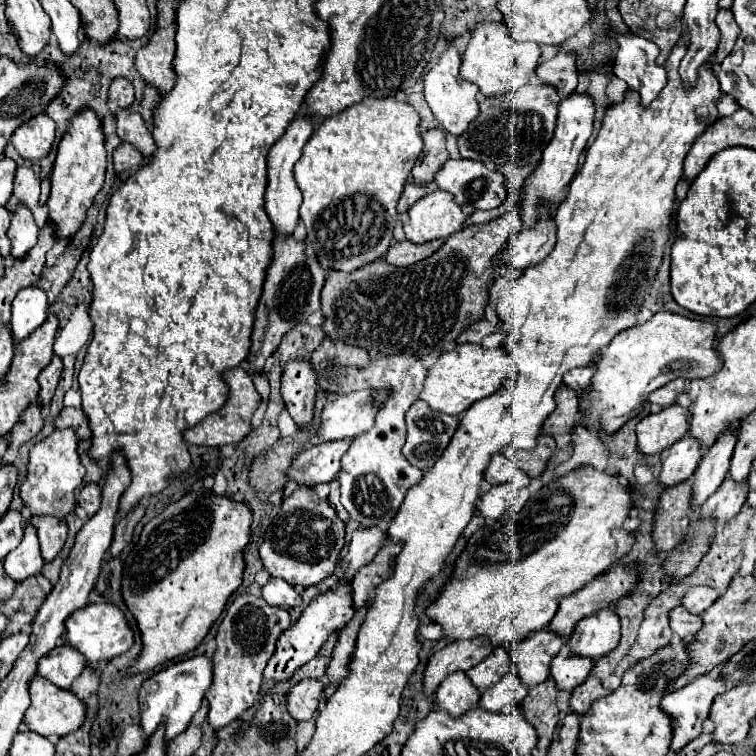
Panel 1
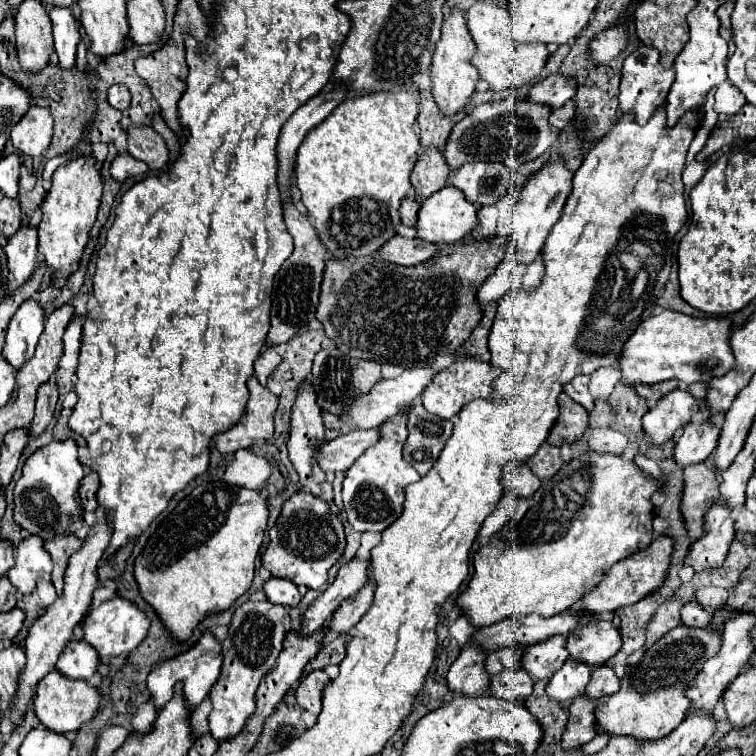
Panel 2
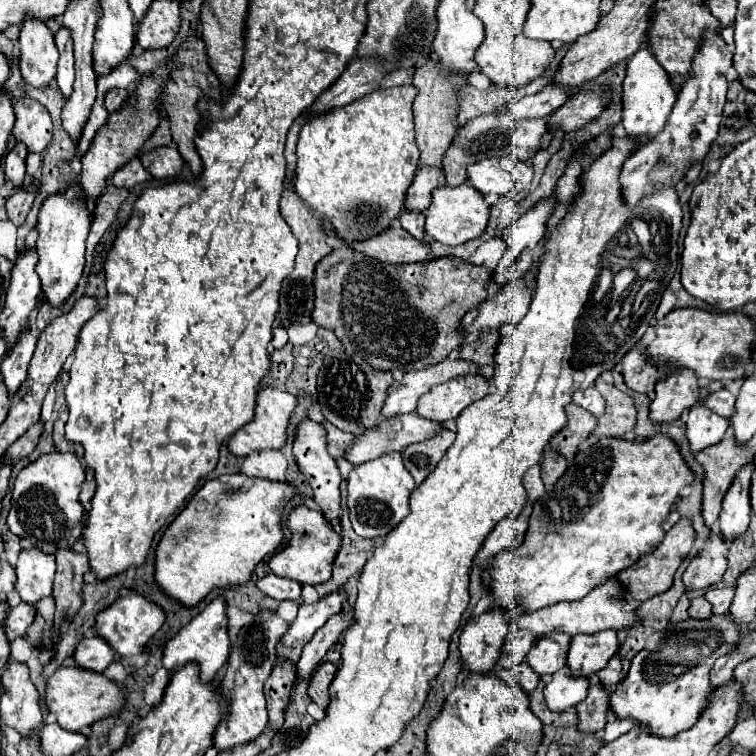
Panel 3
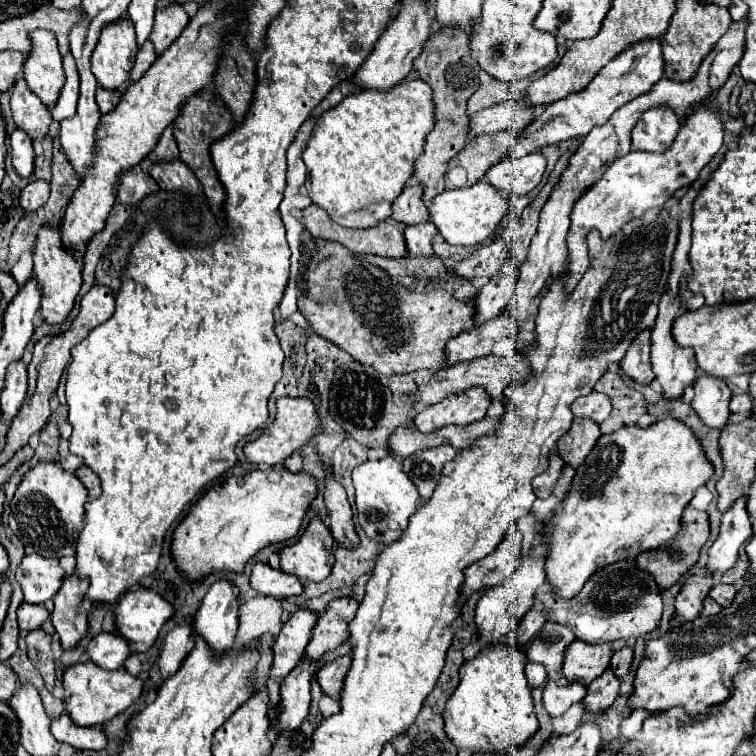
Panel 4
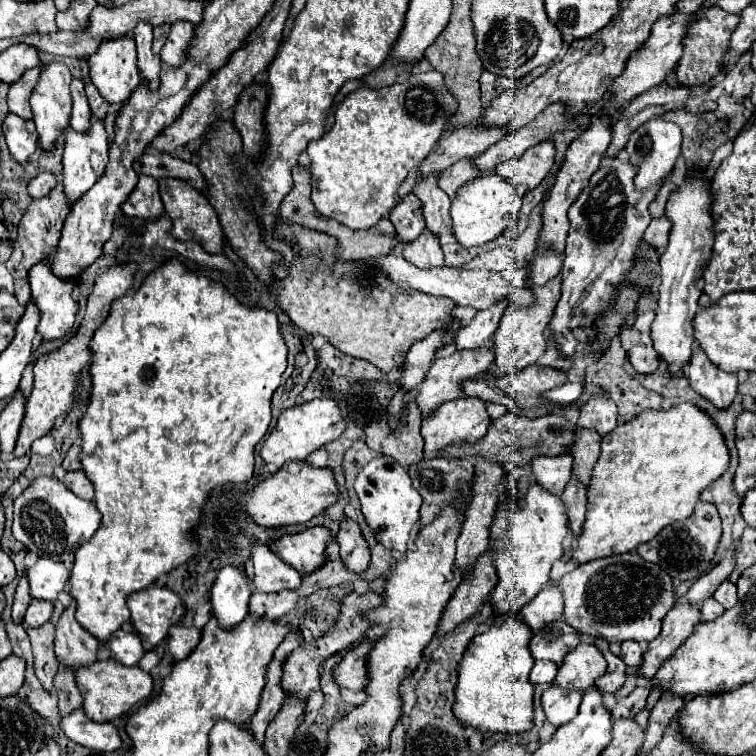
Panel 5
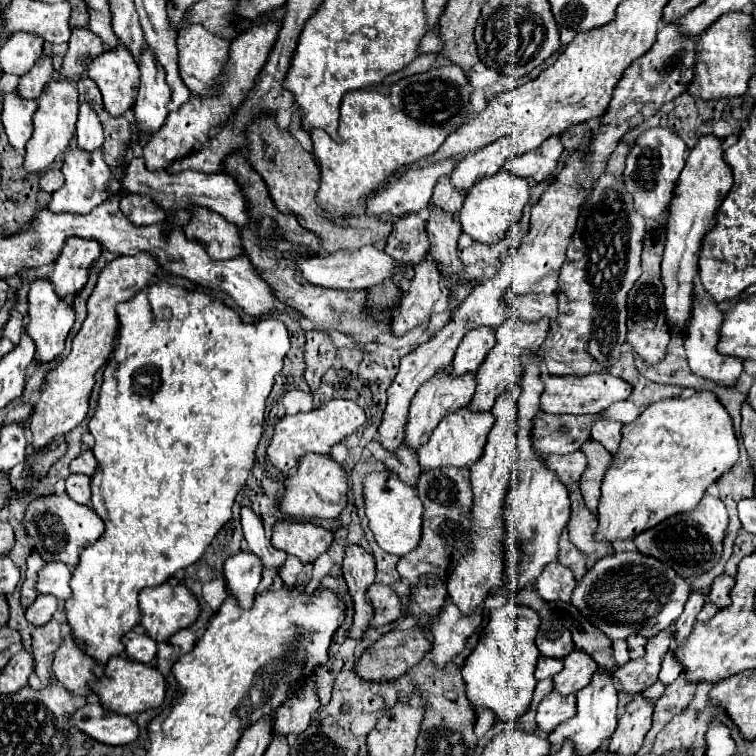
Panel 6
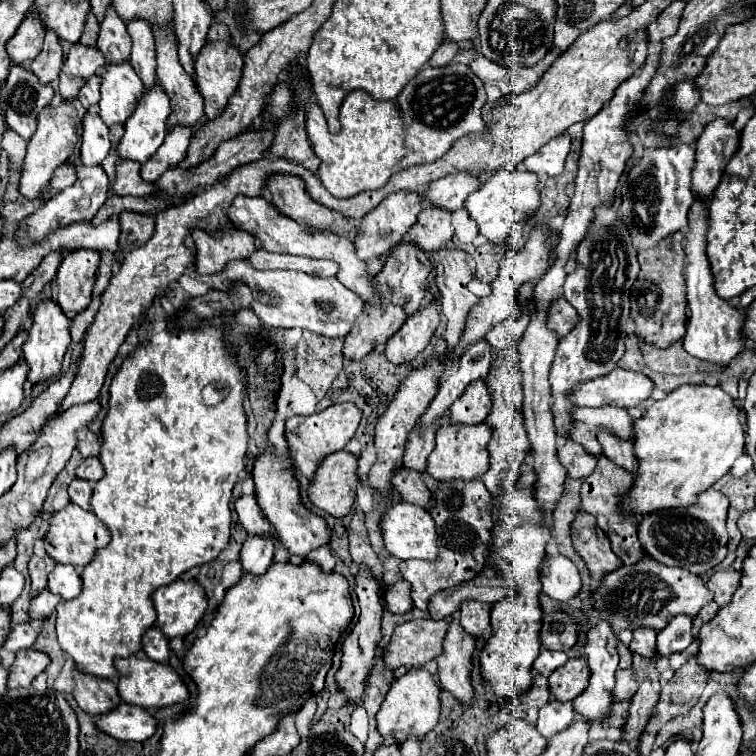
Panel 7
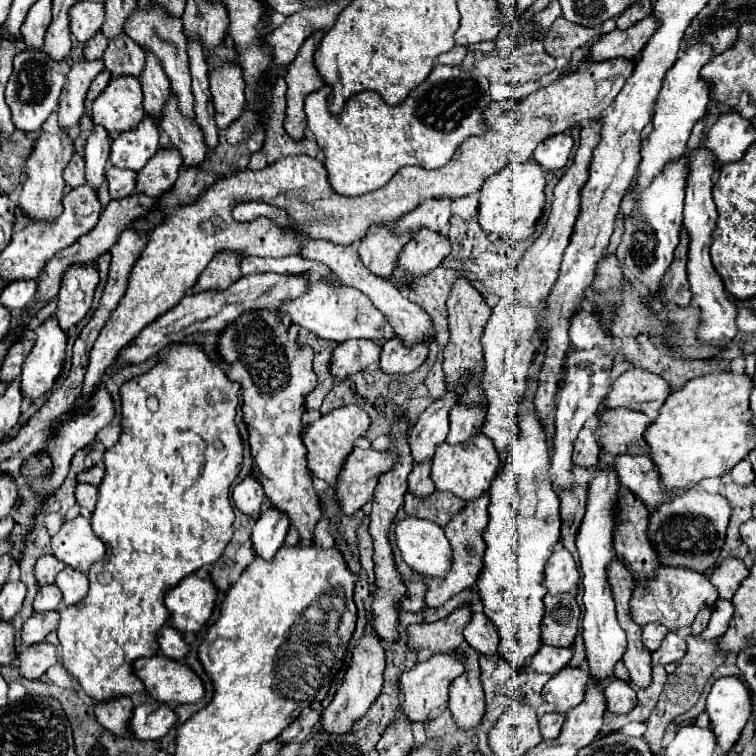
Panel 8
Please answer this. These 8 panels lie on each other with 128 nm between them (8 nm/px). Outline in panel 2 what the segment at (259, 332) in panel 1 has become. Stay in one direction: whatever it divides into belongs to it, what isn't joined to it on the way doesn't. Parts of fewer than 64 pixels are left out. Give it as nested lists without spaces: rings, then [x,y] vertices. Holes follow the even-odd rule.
[[[292,196],[292,200],[282,204],[284,208],[284,222],[294,238],[294,252],[292,256],[282,264],[280,272],[274,280],[274,292],[272,292],[272,314],[270,314],[270,332],[266,346],[278,346],[282,342],[288,342],[294,332],[304,330],[314,318],[316,318],[316,304],[318,304],[318,292],[324,272],[324,260],[326,260],[326,246],[320,242],[316,228],[312,226],[310,218],[298,210],[298,200]]]

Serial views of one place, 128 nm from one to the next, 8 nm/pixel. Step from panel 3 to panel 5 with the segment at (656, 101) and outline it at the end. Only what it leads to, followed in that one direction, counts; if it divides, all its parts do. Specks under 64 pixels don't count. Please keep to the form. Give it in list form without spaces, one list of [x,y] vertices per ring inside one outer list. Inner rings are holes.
[[[656,118],[656,120],[648,120],[638,130],[634,130],[626,144],[626,152],[630,156],[630,164],[636,166],[636,170],[638,170],[638,174],[634,178],[636,190],[646,192],[652,186],[664,184],[666,176],[674,170],[676,160],[680,158],[680,146],[682,146],[682,134],[674,122]]]

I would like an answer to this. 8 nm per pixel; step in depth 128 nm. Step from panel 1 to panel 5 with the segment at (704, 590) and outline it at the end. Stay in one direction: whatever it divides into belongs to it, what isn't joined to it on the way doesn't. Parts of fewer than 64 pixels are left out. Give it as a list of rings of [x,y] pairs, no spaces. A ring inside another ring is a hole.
[[[724,580],[716,592],[714,592],[714,598],[724,606],[724,608],[732,608],[736,604],[736,584],[730,582],[730,580]]]

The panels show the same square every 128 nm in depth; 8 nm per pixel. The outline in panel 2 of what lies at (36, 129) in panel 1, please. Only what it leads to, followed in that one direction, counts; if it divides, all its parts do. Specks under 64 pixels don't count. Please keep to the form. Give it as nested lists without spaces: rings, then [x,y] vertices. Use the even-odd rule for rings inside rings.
[[[30,106],[30,110],[12,128],[12,144],[22,154],[42,156],[52,140],[52,114],[46,108]]]

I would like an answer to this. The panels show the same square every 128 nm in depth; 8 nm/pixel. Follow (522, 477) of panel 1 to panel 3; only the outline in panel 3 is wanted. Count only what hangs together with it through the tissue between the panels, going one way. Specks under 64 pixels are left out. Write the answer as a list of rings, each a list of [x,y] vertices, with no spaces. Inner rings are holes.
[[[540,464],[532,466],[524,474],[524,488],[526,488],[530,500],[538,500],[538,498],[542,498],[546,494],[546,488],[544,488],[544,482],[542,482],[542,466]]]

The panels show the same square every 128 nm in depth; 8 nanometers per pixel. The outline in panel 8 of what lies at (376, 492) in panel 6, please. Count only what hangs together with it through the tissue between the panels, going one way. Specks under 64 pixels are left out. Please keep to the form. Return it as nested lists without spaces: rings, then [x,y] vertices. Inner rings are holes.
[[[406,516],[396,526],[396,544],[412,572],[442,578],[452,568],[452,548],[438,524]]]

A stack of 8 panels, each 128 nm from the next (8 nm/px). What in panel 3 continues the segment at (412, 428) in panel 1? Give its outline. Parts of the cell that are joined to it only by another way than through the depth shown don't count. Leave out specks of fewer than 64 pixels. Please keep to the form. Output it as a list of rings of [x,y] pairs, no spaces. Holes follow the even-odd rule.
[[[444,430],[444,432],[440,432],[440,436],[436,436],[432,440],[426,440],[424,444],[412,444],[412,448],[406,448],[402,452],[404,466],[412,474],[412,478],[416,480],[418,486],[436,468],[440,458],[452,446],[454,436],[456,434],[452,430]]]

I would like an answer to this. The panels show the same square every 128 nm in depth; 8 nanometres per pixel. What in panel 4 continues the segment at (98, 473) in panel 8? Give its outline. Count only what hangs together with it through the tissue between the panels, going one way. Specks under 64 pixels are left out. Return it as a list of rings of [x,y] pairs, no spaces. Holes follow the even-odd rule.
[[[62,438],[62,440],[60,440],[60,458],[58,458],[58,462],[60,462],[60,466],[62,466],[64,470],[68,470],[68,472],[74,472],[76,468],[80,468],[80,466],[82,466],[82,460],[80,460],[78,456],[70,454],[68,446],[70,446],[70,442]]]

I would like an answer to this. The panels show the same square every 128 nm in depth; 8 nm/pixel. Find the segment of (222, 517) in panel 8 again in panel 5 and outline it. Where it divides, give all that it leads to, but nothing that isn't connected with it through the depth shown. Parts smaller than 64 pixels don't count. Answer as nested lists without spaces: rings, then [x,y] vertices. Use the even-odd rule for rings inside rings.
[[[178,260],[166,262],[162,268],[152,272],[144,284],[138,288],[134,296],[122,296],[112,302],[112,310],[108,320],[98,328],[94,340],[90,344],[94,352],[94,362],[90,366],[92,372],[92,396],[84,418],[80,420],[82,434],[82,468],[88,480],[94,486],[94,504],[102,514],[102,524],[92,536],[92,540],[84,542],[76,550],[74,568],[70,572],[70,596],[76,602],[76,620],[82,628],[86,628],[96,640],[110,640],[112,632],[116,632],[124,622],[130,622],[130,612],[126,600],[130,594],[148,588],[158,576],[168,574],[170,570],[182,566],[192,558],[198,550],[198,536],[194,534],[196,526],[204,516],[204,506],[210,496],[210,490],[222,488],[226,484],[240,486],[244,484],[254,470],[254,446],[262,440],[270,426],[270,400],[274,390],[280,386],[280,376],[286,370],[286,354],[288,348],[284,344],[284,336],[280,332],[280,324],[276,314],[266,310],[252,310],[236,300],[236,296],[228,294],[226,288],[218,282],[212,282],[200,274],[188,272],[184,264]]]

